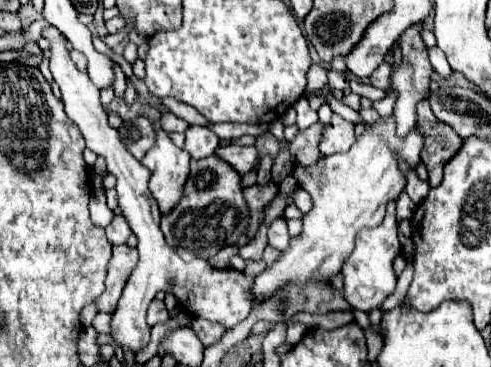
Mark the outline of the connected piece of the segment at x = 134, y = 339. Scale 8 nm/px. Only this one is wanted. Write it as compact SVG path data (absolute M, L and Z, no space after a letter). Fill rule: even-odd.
M47 27L43 31L43 37L51 41L51 73L61 89L61 97L65 103L65 113L77 127L81 129L85 143L91 151L97 155L103 155L107 159L107 171L117 177L117 193L119 193L119 209L121 215L127 219L133 235L139 239L137 251L139 251L139 263L131 271L127 285L123 289L123 295L119 299L117 311L113 313L113 337L115 343L121 347L129 347L133 351L145 347L151 340L151 327L147 325L146 313L149 303L155 299L159 291L173 293L179 303L193 315L203 317L213 323L221 323L225 329L233 329L237 323L241 323L251 307L253 307L253 295L249 295L249 277L245 277L241 271L233 267L215 269L207 263L207 259L193 259L183 261L163 239L163 233L159 229L161 211L157 207L157 201L153 199L147 183L151 177L151 171L143 167L121 143L117 129L109 127L107 115L99 101L99 89L91 83L89 75L83 71L77 71L75 63L69 57L67 39L55 29Z

